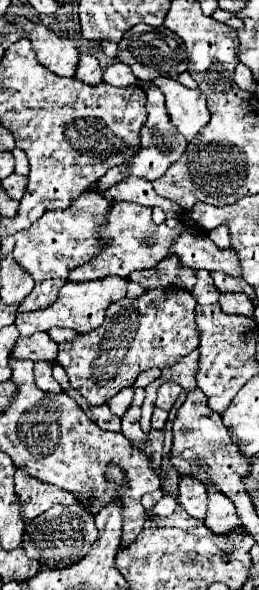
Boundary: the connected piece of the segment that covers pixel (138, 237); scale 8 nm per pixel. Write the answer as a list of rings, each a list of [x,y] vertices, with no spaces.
[[[128,201],[114,203],[110,207],[106,225],[102,225],[102,237],[106,239],[106,249],[102,249],[94,261],[78,269],[72,269],[68,281],[82,283],[82,281],[104,279],[110,275],[118,275],[126,279],[132,271],[152,269],[156,263],[160,263],[168,255],[168,249],[172,247],[172,243],[178,239],[180,233],[182,233],[182,225],[178,219],[168,219],[162,225],[154,225],[154,221],[150,219],[150,207],[128,203]]]

